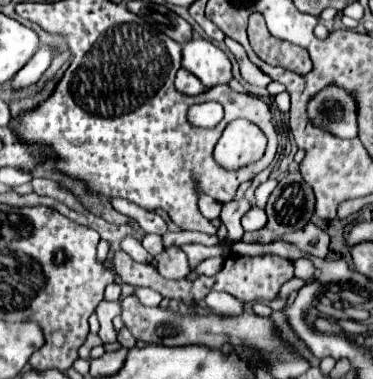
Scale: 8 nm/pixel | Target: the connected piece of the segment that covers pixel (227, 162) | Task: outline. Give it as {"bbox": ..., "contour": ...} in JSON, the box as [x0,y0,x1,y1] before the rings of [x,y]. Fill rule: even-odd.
{"bbox":[214,120,266,170],"contour":[[[232,120],[214,148],[214,160],[226,170],[240,170],[258,162],[266,152],[264,132],[250,120]]]}

